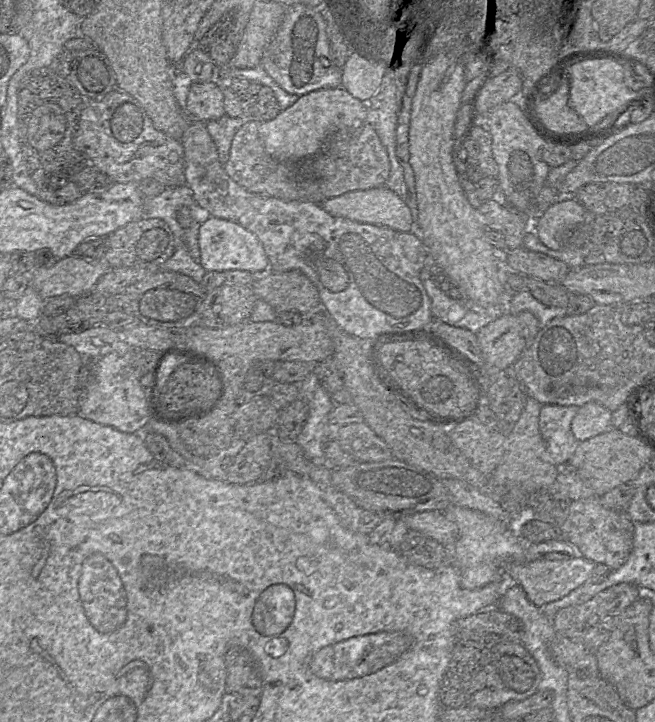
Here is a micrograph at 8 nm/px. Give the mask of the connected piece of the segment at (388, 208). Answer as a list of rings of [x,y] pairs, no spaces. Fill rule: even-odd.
[[[385,186],[368,190],[350,191],[340,196],[326,199],[321,206],[326,212],[335,217],[346,218],[359,223],[383,226],[405,233],[410,232],[411,229],[411,210],[396,193]]]

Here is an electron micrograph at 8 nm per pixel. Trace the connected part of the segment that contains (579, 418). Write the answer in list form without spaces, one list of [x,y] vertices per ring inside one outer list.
[[[588,402],[579,407],[571,422],[571,430],[579,441],[600,435],[612,426],[612,412],[597,402]]]

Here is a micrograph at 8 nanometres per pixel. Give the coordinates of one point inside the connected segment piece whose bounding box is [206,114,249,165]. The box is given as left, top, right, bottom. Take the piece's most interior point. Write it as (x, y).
(222, 130)

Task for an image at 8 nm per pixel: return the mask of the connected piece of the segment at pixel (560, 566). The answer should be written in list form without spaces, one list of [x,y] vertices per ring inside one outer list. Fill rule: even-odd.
[[[581,556],[559,560],[508,562],[505,566],[505,578],[512,584],[520,586],[533,604],[541,607],[559,600],[588,581],[595,564]]]

